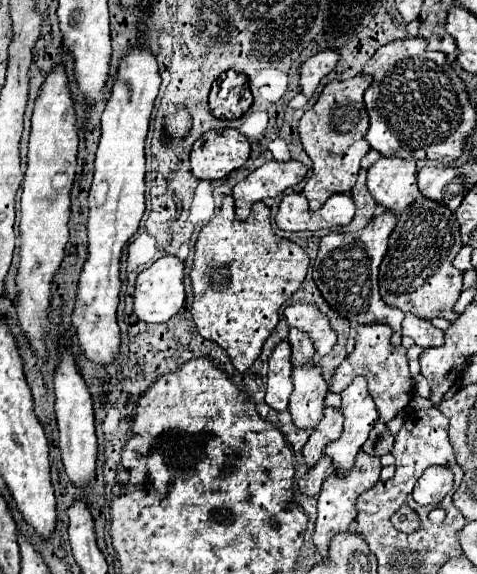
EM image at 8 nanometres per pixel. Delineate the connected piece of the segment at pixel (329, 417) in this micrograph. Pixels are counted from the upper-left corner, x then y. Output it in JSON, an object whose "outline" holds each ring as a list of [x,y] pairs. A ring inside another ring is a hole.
{"outline":[[[325,407],[325,413],[321,417],[321,421],[317,423],[317,427],[311,431],[307,445],[303,447],[303,457],[305,463],[309,467],[313,467],[313,463],[317,463],[323,457],[323,451],[329,443],[333,443],[341,431],[343,431],[343,413],[335,407]]]}

